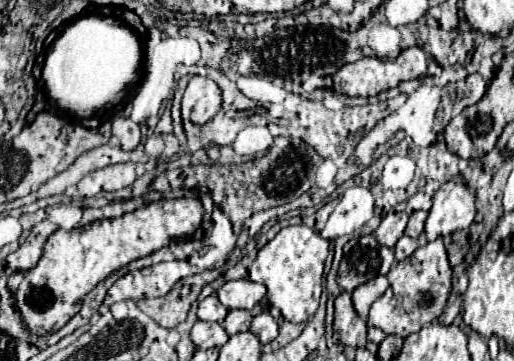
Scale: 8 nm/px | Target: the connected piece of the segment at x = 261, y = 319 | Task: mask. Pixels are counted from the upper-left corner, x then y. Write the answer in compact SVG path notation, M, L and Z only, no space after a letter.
M261 312L259 316L253 318L249 330L259 338L261 344L267 344L267 342L271 342L271 340L277 338L279 324L277 324L277 320L269 312Z

